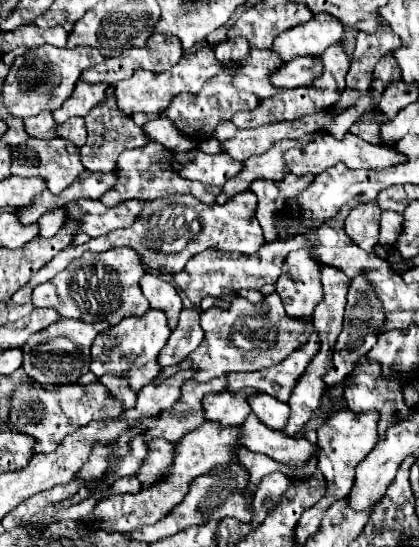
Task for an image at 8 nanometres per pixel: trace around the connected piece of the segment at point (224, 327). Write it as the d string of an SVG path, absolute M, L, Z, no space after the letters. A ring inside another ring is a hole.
M276 292L266 296L263 304L270 308L268 312L262 312L260 304L250 304L250 302L244 302L244 300L232 300L228 310L210 308L210 310L202 312L200 314L200 324L202 324L202 330L206 332L206 338L200 344L200 348L194 354L190 354L190 358L186 358L181 363L164 368L162 374L152 383L158 385L162 380L174 375L178 370L187 370L188 368L196 368L198 370L198 374L194 378L200 380L200 382L206 382L206 380L212 380L216 376L230 374L230 372L260 370L260 368L274 366L278 362L282 362L288 354L294 354L300 346L304 346L308 342L310 334L314 332L314 326L312 326L310 320L286 316L284 305ZM248 318L260 318L260 320L268 318L270 324L276 328L276 338L274 340L248 340L250 342L248 350L234 346L232 336L238 330L236 326L242 324Z

